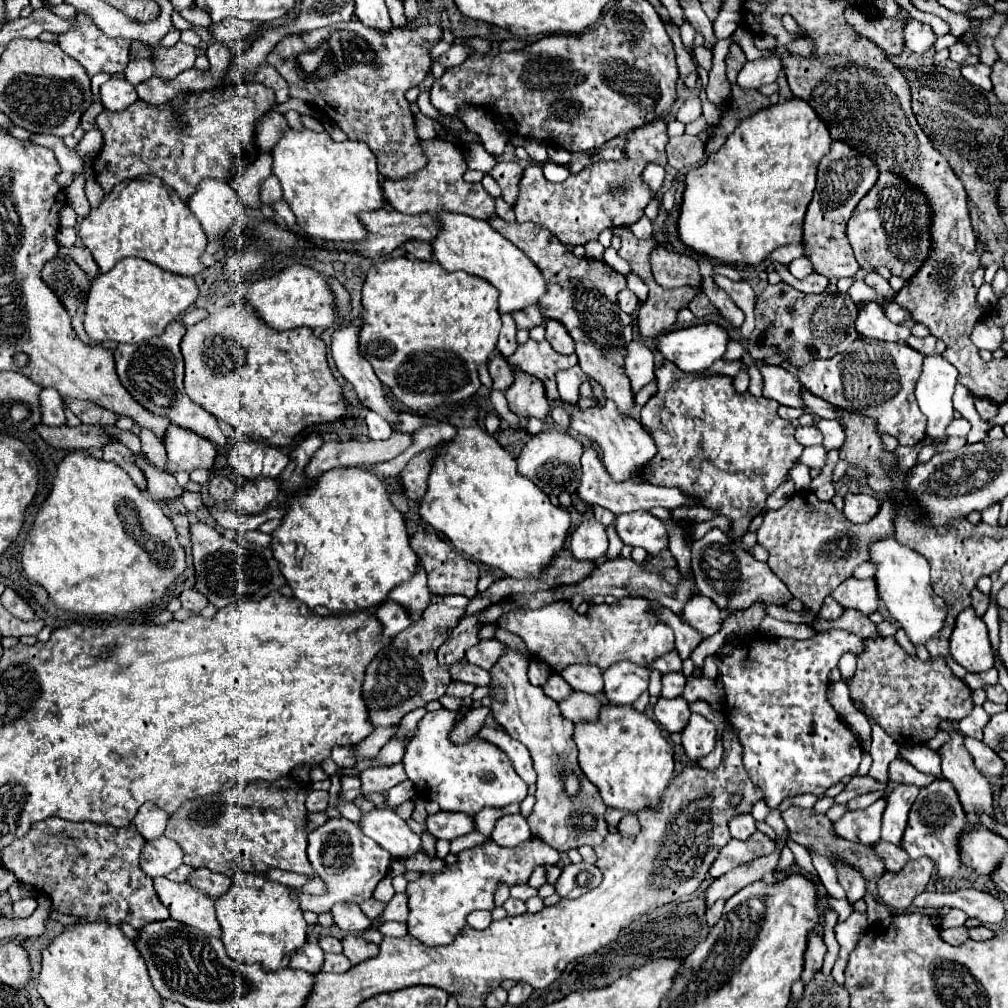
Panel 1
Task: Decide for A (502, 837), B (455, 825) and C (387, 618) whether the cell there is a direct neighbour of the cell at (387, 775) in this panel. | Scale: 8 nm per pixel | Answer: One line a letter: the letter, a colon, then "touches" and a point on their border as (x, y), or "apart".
A: apart
B: apart
C: apart

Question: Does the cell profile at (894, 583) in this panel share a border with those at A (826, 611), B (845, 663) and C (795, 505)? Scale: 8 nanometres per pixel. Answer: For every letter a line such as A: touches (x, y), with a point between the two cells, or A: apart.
A: apart
B: apart
C: touches (875, 541)

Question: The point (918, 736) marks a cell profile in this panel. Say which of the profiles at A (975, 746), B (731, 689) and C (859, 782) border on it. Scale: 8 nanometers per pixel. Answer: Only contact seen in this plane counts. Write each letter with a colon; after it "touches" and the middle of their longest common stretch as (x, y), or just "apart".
A: apart
B: touches (862, 649)
C: apart

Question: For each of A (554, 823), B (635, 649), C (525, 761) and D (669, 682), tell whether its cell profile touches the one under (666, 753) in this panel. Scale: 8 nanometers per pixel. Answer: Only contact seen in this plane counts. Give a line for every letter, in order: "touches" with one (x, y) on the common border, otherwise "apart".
A: touches (583, 772)
B: apart
C: apart
D: apart

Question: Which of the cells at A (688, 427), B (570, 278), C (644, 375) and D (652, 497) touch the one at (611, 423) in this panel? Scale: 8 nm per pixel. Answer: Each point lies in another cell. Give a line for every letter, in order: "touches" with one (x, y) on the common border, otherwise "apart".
A: touches (654, 444)
B: touches (617, 408)
C: apart
D: touches (604, 467)

